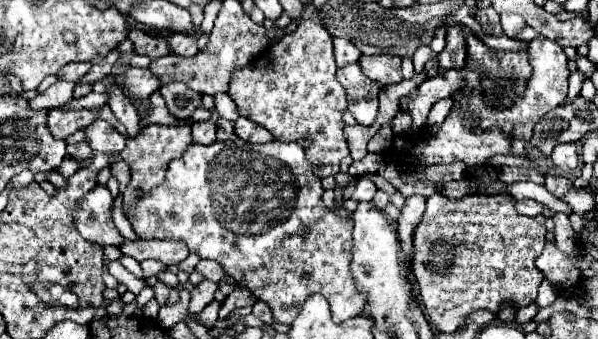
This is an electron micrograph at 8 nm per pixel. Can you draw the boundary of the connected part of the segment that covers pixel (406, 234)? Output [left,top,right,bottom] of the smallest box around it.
[399,196,425,260]

